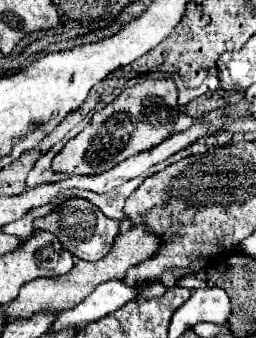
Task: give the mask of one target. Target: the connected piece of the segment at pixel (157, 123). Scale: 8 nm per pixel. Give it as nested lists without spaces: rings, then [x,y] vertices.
[[[171,76],[145,78],[125,88],[111,104],[93,114],[83,132],[63,146],[63,150],[53,158],[53,170],[63,174],[99,174],[137,152],[157,146],[169,138],[173,124],[181,114],[177,94],[179,90]]]

